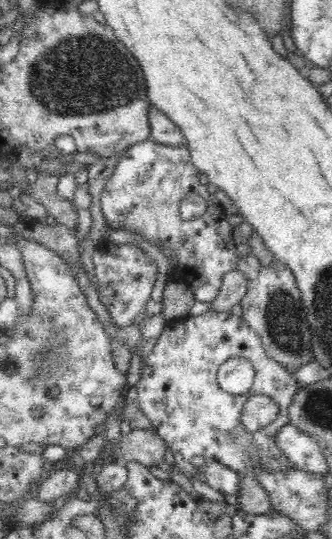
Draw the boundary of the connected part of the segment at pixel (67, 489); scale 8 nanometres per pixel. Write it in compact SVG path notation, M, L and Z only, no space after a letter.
M73 468L55 470L40 486L35 486L34 493L43 502L61 504L63 500L75 493L79 483L79 475Z

